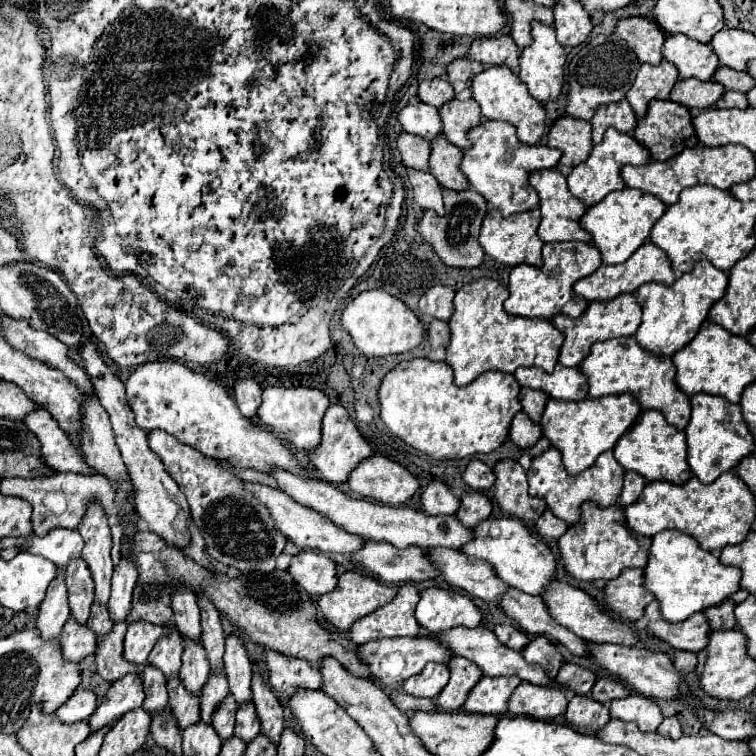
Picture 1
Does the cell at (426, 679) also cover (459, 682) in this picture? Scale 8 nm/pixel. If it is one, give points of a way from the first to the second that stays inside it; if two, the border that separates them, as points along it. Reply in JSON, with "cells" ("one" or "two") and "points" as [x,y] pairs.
{"cells":"two","points":[[434,699],[434,697],[437,697],[443,691],[443,688],[445,688],[447,682],[449,681],[450,672],[447,663]]}

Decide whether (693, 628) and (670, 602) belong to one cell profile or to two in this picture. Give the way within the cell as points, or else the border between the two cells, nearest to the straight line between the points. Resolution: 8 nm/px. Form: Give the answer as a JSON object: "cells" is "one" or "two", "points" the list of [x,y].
{"cells":"two","points":[[654,599],[660,604],[660,615],[667,622],[679,623],[687,621],[687,618],[690,618],[693,614],[702,612]]}

